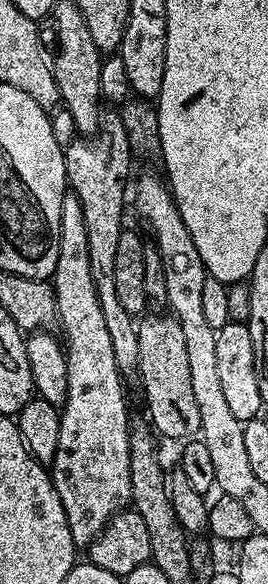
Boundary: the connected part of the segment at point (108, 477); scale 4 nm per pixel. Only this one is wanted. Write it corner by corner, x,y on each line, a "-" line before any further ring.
72,192
64,196
60,204
60,252
56,256
56,268
52,279
54,287
54,299
56,300
57,325
62,325
61,337
64,339
64,349
66,352
66,364
68,366
68,396
66,403
60,407
62,419
60,420
60,444
56,444
56,456
53,462
49,463
50,478
54,482
56,492
60,496
60,504
64,504
64,516
68,516
68,532
72,532
74,545
78,548
89,547
94,541
94,537
99,534
108,524
108,520
117,514
130,502
130,489
132,488
132,476
130,475
130,423
132,414
126,411
126,394
122,391
124,376
118,370
116,355
112,353
112,336
108,336
108,327
104,321
104,312
100,309
100,296
96,284
92,280
92,263
88,256
88,231
84,224
84,210
80,208
80,200

